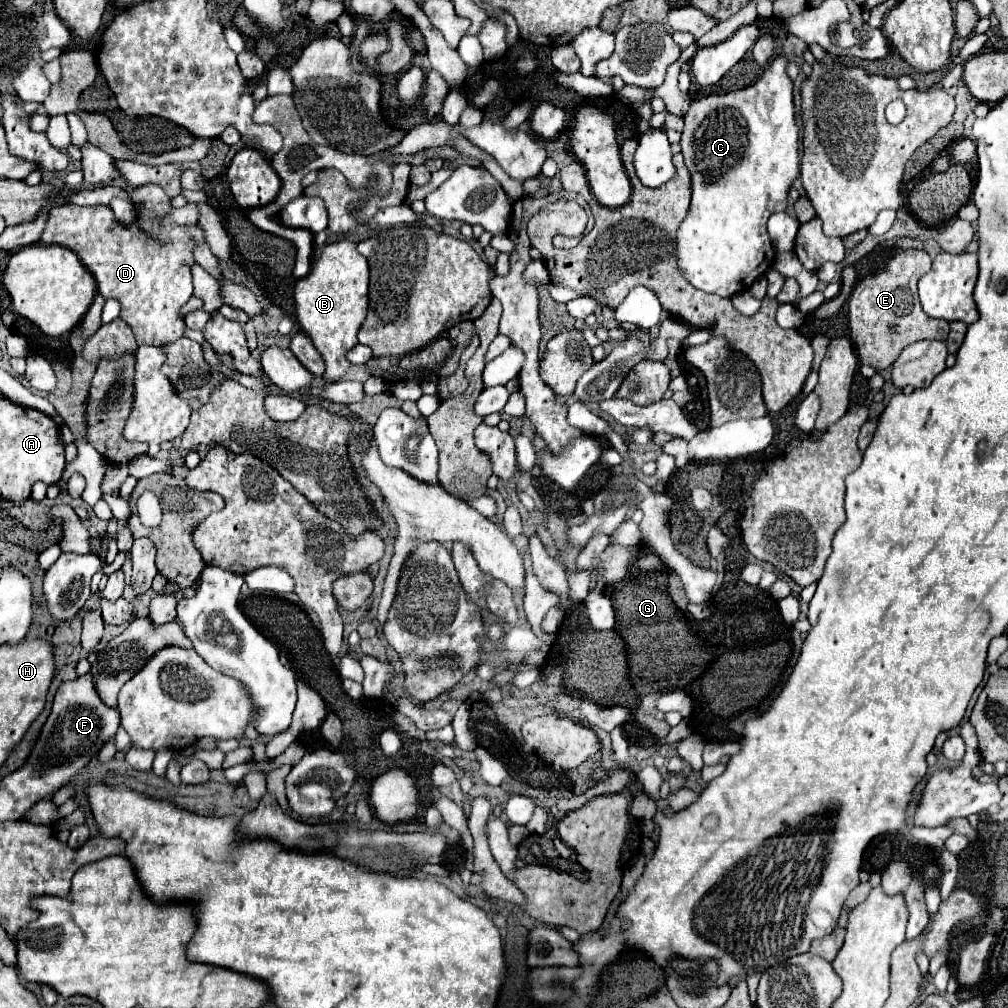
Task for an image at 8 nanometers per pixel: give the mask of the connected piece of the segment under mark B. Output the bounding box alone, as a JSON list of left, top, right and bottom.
[295,240,369,384]

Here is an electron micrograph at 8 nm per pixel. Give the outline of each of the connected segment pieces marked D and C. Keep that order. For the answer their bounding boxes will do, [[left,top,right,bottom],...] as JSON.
[[41,184,203,346],[675,56,799,298]]

